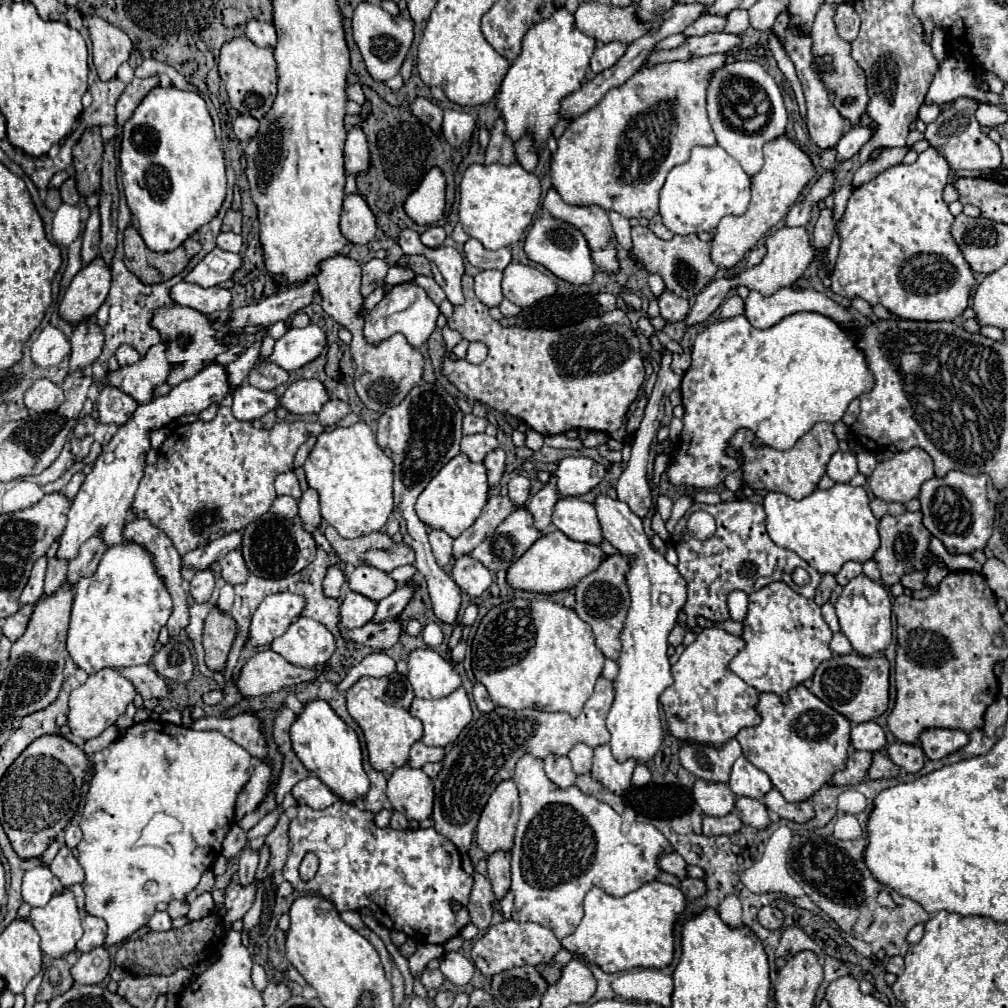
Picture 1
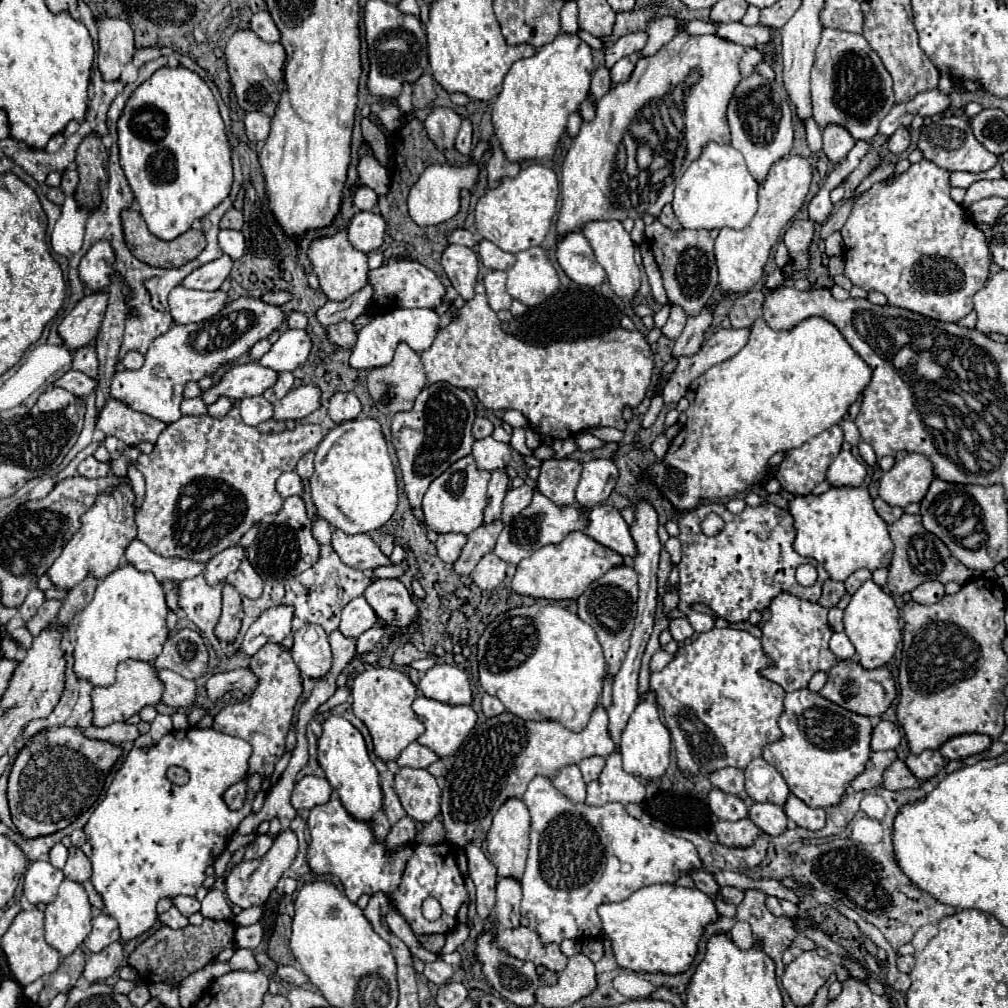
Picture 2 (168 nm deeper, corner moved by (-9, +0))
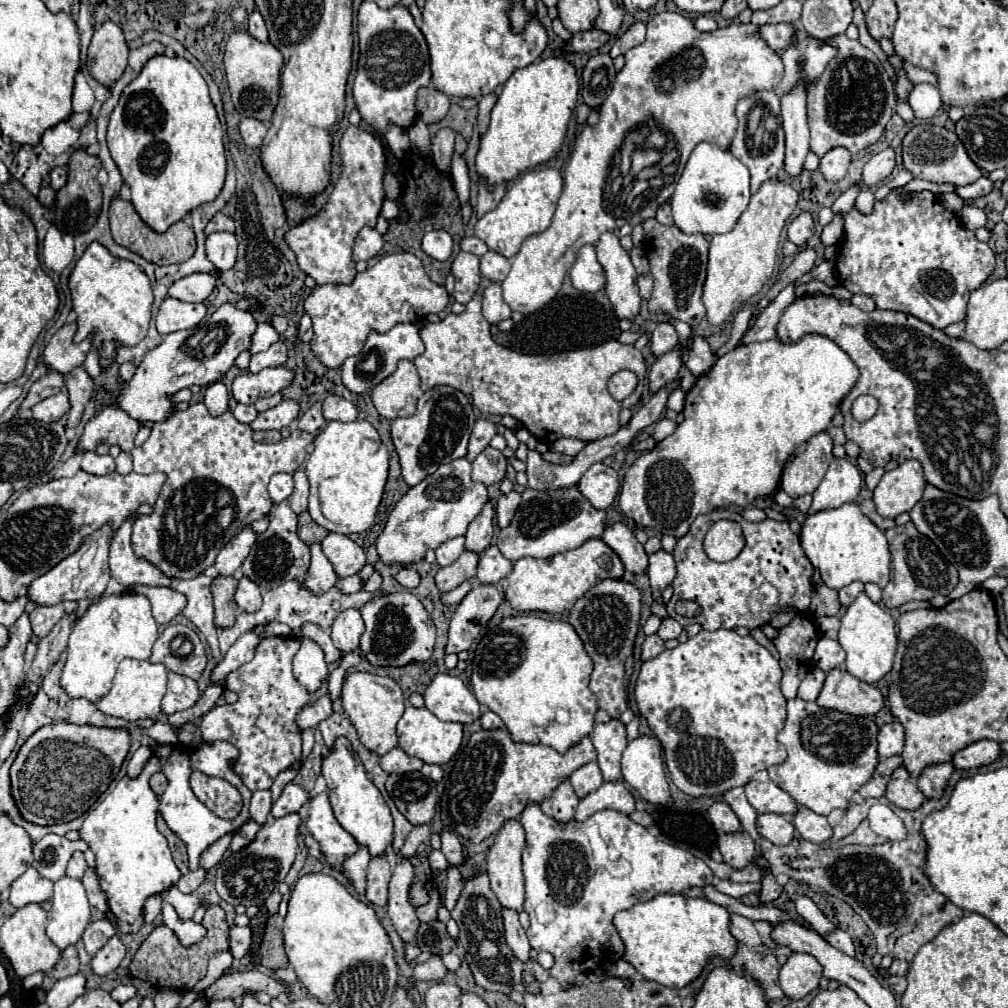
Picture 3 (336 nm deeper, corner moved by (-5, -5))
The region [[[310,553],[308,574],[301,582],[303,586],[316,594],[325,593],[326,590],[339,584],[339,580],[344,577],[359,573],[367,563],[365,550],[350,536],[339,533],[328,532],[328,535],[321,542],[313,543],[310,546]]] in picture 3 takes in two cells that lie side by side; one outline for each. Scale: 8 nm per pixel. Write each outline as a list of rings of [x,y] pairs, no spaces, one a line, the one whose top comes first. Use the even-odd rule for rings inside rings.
[[[328,532],[320,543],[339,580],[359,573],[367,563],[365,550],[348,535]]]
[[[313,543],[310,546],[310,566],[308,574],[301,582],[307,589],[311,589],[313,593],[325,593],[334,585],[339,584],[339,576],[333,570],[329,560],[322,551],[321,543]]]

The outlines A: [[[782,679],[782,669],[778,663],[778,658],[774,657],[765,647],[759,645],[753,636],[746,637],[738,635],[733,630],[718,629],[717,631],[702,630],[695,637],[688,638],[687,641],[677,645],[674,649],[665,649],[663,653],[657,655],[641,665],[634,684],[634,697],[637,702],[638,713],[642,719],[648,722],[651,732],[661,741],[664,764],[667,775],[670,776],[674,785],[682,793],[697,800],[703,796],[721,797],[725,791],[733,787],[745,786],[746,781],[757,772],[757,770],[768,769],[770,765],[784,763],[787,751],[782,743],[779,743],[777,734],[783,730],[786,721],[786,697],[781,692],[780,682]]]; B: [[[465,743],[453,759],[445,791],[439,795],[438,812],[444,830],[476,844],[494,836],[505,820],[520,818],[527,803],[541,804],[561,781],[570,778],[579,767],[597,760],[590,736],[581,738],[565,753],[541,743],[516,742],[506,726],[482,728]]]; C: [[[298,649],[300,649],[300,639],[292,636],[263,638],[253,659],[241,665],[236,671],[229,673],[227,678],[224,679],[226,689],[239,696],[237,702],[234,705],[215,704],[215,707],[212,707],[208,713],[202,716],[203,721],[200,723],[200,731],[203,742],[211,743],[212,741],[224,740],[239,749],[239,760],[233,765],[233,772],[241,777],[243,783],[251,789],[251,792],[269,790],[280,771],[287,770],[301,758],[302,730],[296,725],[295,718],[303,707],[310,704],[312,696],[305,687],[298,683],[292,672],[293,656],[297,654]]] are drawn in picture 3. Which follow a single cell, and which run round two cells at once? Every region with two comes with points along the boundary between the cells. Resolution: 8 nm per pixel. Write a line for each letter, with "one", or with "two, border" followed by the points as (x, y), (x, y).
A: one
B: one
C: one

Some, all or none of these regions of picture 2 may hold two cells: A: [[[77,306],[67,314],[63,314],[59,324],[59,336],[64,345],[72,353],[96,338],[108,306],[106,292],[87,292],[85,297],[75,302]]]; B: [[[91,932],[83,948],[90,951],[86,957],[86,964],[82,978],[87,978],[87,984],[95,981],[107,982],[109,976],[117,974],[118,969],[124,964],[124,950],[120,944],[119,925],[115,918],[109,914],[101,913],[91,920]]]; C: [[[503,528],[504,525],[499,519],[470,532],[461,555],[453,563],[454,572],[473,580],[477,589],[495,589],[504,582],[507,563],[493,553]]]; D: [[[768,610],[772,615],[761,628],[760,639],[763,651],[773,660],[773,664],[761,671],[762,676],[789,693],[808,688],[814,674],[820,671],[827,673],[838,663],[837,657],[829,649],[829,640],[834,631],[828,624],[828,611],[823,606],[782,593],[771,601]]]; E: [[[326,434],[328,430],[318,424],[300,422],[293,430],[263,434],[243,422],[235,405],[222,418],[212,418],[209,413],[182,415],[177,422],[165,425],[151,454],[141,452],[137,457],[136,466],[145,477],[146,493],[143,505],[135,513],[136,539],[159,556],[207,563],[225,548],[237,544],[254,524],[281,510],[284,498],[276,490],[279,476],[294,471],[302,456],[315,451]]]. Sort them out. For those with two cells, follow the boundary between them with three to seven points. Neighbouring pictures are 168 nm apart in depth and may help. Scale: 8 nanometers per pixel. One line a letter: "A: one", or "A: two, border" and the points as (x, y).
A: one
B: two, border (118, 941), (112, 941), (99, 951), (90, 953)
C: two, border (492, 551), (489, 551), (474, 566), (469, 574), (469, 578)
D: one
E: one

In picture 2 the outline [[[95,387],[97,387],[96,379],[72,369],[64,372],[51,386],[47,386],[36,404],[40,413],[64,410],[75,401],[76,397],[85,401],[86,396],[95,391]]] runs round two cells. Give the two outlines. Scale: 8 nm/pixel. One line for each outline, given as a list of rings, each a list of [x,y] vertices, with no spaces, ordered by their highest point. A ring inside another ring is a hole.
[[[72,369],[69,372],[64,372],[59,380],[55,380],[51,386],[63,388],[71,392],[71,394],[74,394],[81,401],[85,401],[86,396],[89,396],[91,392],[95,391],[97,380],[86,376],[83,372]]]
[[[47,386],[37,401],[40,413],[64,410],[75,401],[75,395],[60,387]]]

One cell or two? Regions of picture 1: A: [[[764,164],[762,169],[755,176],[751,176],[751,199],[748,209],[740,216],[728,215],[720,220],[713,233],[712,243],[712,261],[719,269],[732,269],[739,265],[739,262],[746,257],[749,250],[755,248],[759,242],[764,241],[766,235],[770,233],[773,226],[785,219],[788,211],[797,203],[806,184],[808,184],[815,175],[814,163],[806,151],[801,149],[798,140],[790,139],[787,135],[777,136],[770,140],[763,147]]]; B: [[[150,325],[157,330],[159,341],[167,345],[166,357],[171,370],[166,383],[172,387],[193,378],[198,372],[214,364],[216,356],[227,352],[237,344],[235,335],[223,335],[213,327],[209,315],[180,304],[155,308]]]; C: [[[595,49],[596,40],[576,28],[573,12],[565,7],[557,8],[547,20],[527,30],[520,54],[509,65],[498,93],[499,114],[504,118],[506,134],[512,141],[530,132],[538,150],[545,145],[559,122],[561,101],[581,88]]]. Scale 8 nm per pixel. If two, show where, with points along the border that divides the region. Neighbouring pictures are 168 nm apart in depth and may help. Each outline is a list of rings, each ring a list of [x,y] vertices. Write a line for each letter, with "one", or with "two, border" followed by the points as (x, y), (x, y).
A: one
B: one
C: one

